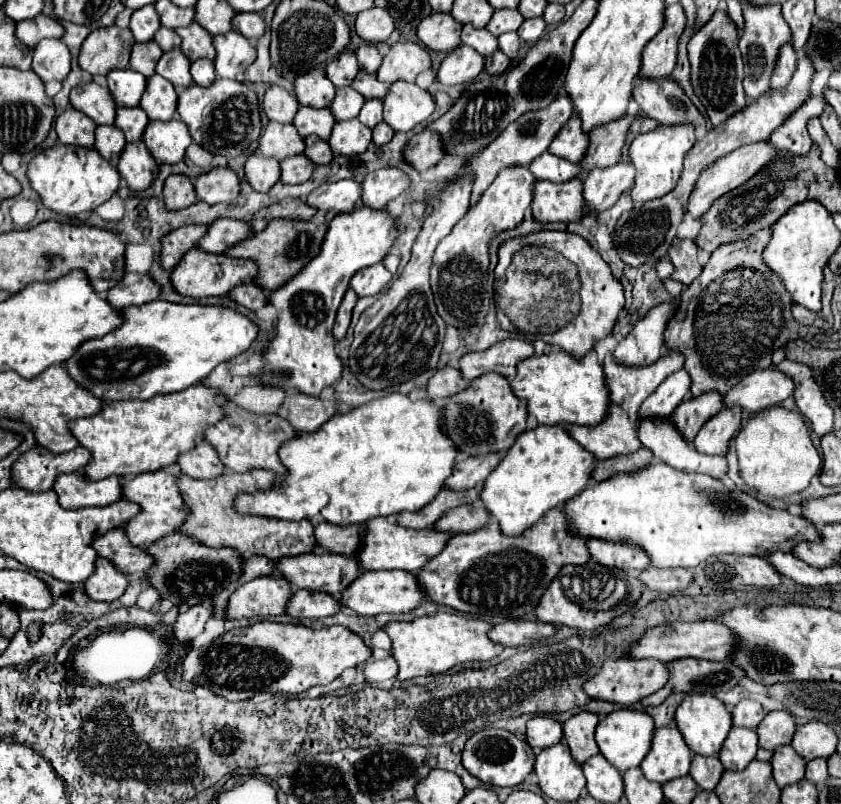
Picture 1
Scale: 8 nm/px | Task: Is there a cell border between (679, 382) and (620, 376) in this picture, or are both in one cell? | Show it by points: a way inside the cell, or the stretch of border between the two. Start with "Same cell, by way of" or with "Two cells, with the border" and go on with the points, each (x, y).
Two cells, with the border (640, 419), (639, 412), (641, 404), (643, 404), (643, 402), (667, 379), (667, 376), (673, 375), (675, 372), (677, 372), (677, 370), (684, 368)

